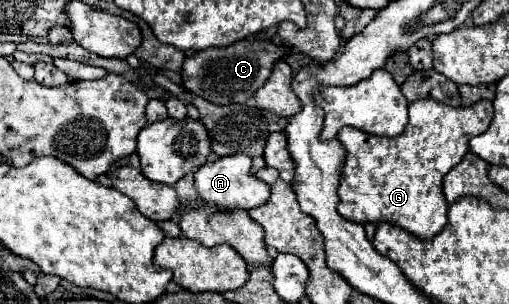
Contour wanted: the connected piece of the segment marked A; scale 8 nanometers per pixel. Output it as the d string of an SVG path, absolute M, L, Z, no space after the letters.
M230 154L204 164L194 176L198 198L208 204L216 204L220 208L244 208L244 210L250 210L268 202L270 188L254 174L250 174L250 166L252 166L252 160L244 154Z

